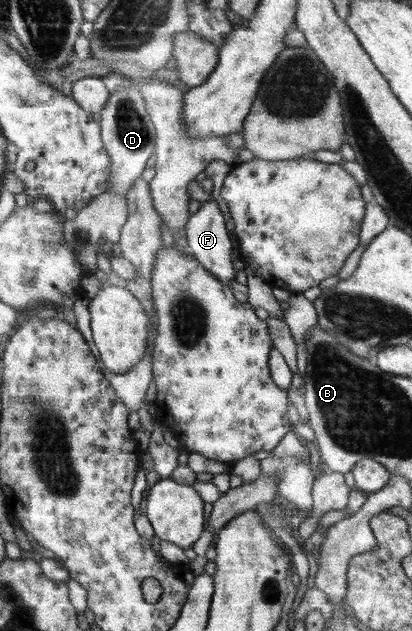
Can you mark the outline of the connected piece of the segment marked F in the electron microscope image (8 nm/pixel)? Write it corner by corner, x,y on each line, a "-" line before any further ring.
215,200
201,203
200,209
188,217
186,226
186,251
189,252
207,271
210,271
221,282
229,285
235,280
233,261
233,245
229,231
225,228
225,217

